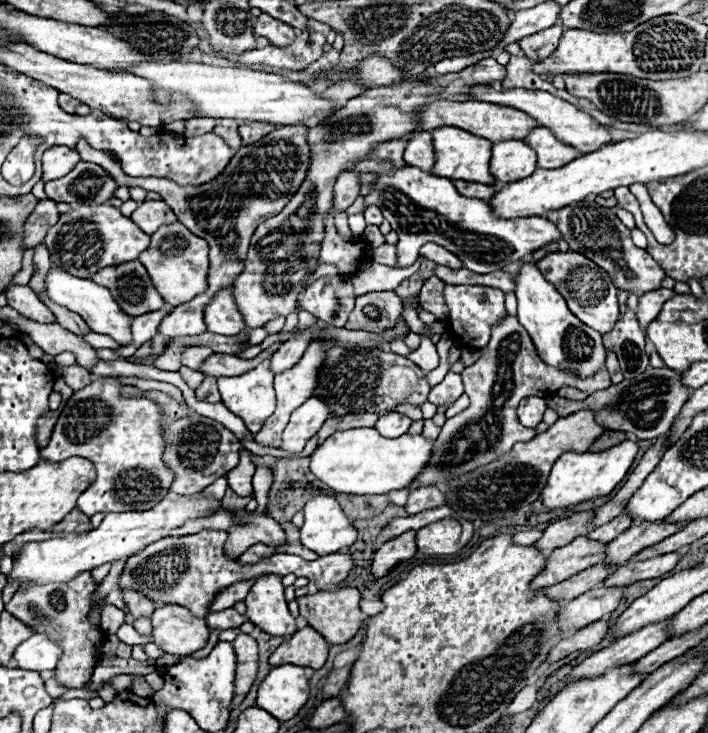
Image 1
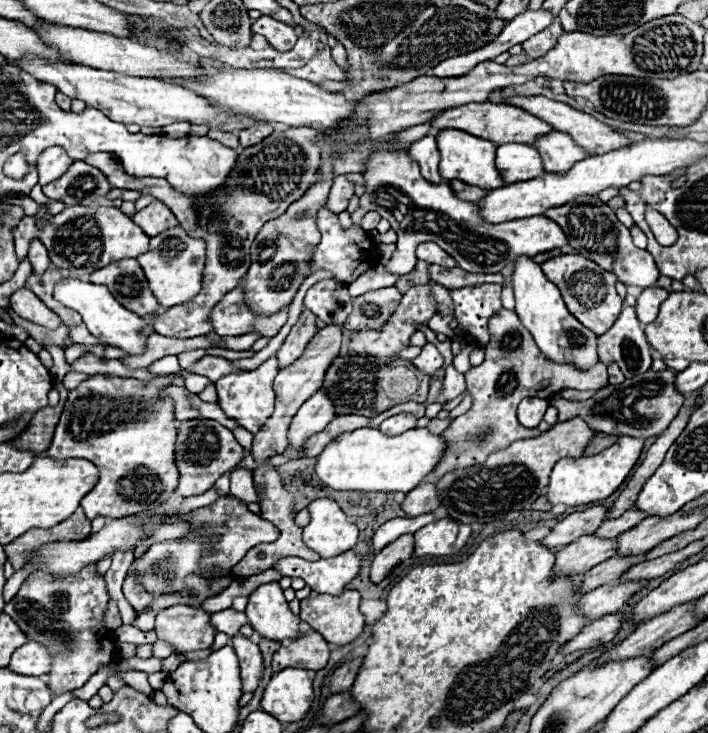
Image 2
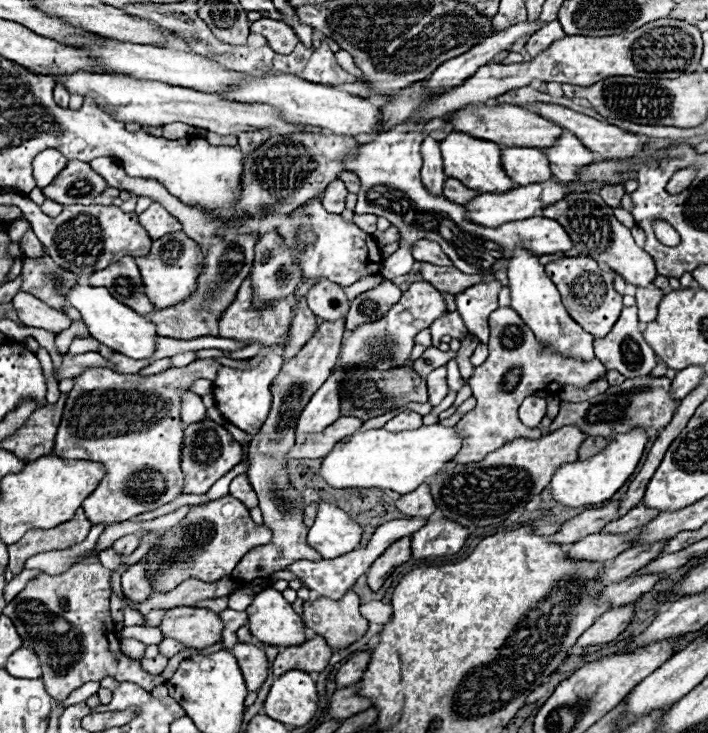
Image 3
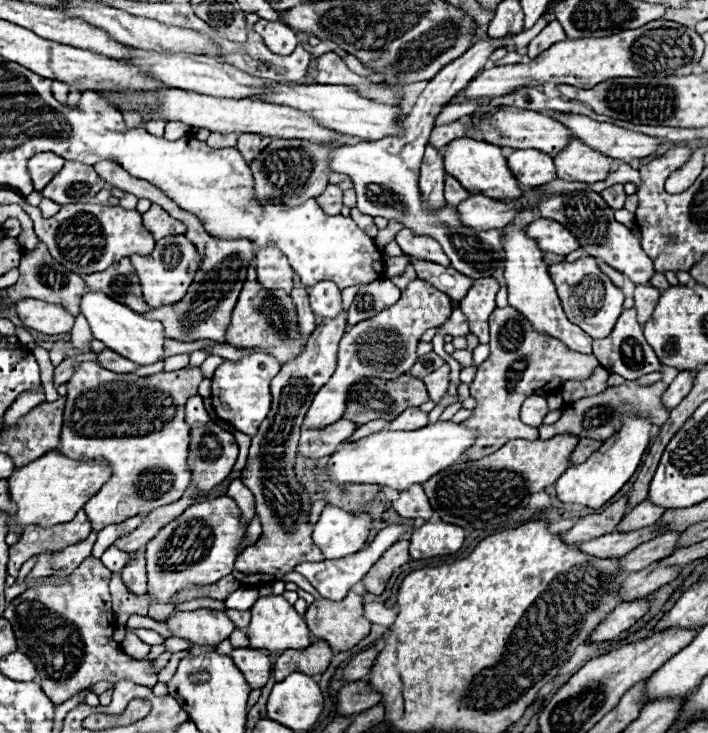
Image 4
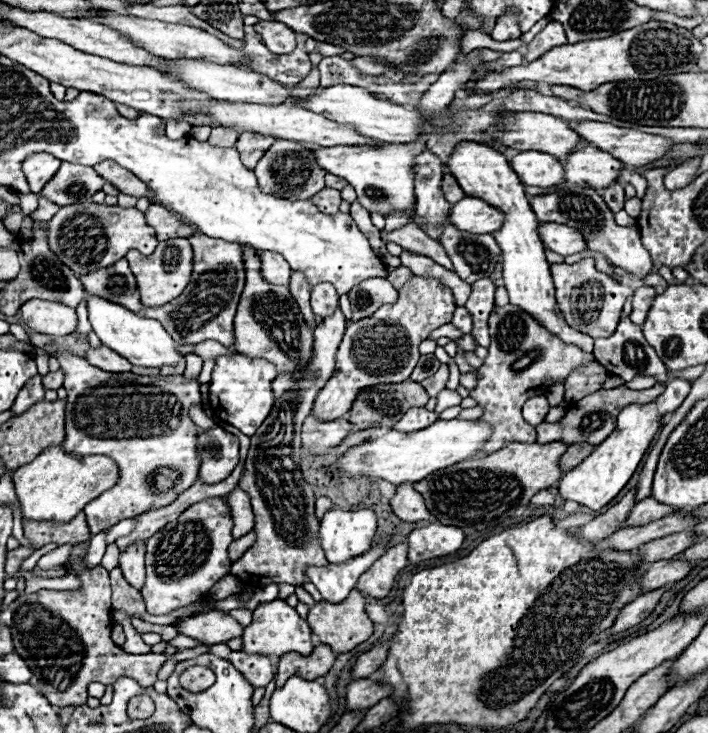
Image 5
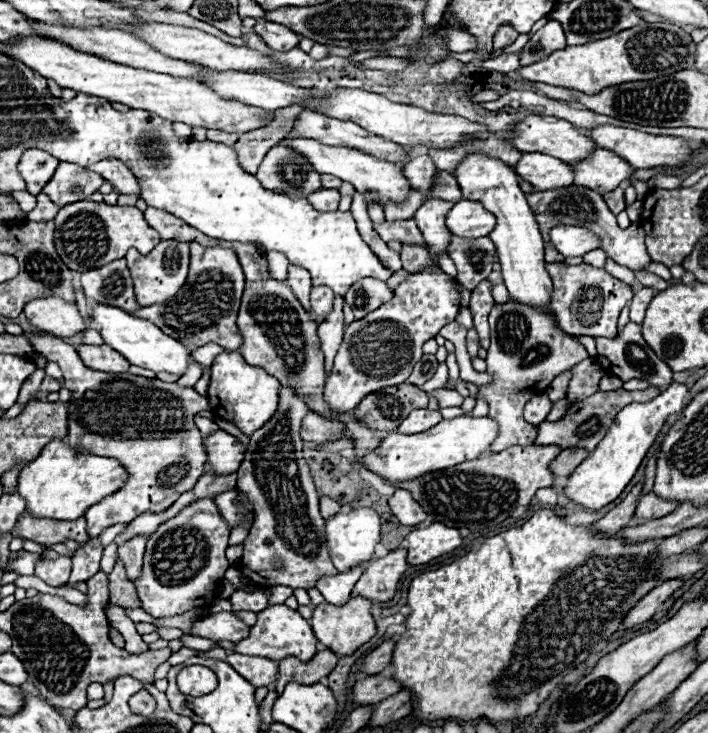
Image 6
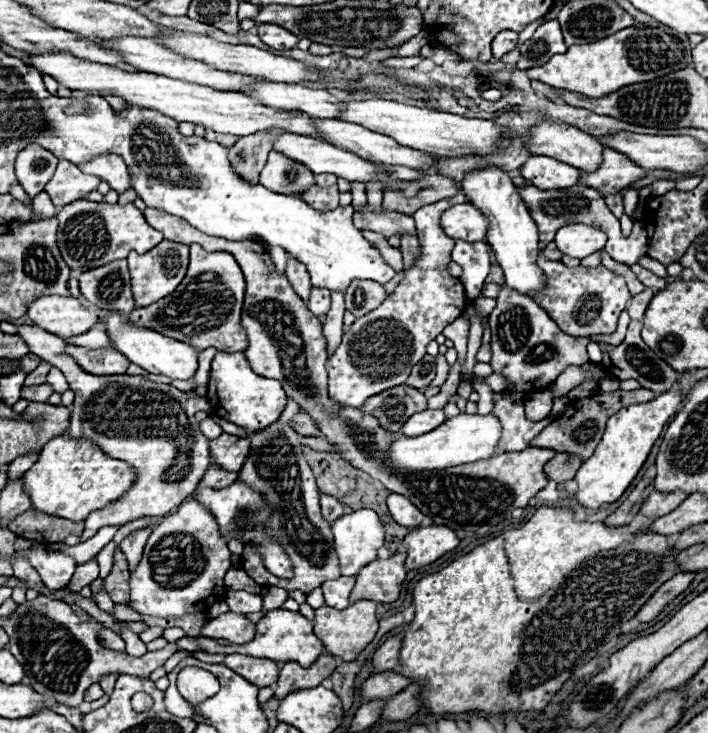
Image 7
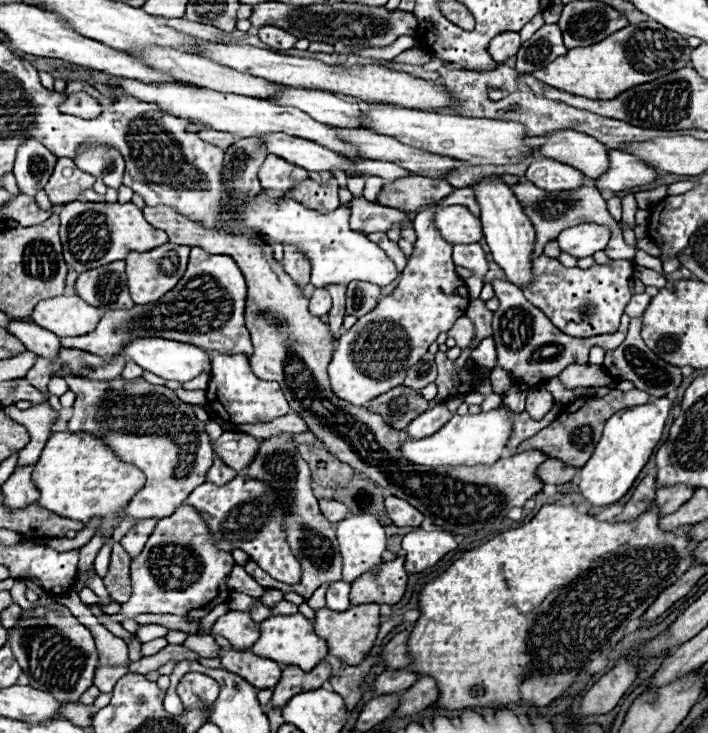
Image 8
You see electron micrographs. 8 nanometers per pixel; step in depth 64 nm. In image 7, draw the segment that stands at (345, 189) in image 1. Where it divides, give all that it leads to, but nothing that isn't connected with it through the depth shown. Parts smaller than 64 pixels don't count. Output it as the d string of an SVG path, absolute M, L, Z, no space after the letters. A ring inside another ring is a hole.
M312 186L306 192L302 192L300 198L306 200L316 210L334 210L338 206L338 188L336 186L332 186L332 188Z

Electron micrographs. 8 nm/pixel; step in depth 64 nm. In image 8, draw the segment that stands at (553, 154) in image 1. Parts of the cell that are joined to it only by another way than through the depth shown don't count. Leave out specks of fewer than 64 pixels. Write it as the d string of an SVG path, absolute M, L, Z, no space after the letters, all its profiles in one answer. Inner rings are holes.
M608 150L608 170L598 176L596 180L588 180L588 184L596 186L598 190L628 190L634 186L644 186L656 180L658 170L644 164L636 156L622 152L622 150Z

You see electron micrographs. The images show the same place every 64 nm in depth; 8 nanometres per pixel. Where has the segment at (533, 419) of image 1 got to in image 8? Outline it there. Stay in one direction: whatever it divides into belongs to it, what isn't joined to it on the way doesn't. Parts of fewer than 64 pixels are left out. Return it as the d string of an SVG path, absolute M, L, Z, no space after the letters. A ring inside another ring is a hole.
M538 386L538 388L532 388L528 392L528 400L526 400L526 412L530 414L530 418L534 420L542 420L554 406L554 398L552 394L544 388L544 386Z

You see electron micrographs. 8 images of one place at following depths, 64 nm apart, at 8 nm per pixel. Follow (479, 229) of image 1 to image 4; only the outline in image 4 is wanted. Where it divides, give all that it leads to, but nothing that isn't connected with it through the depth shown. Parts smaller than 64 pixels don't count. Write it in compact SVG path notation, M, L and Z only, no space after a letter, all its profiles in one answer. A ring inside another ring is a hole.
M508 34L504 38L492 38L488 42L482 40L470 46L468 52L464 52L460 58L444 66L432 80L428 80L418 102L414 104L414 108L402 122L402 136L388 136L374 142L360 142L356 146L340 146L330 154L332 170L348 174L352 178L354 190L358 194L360 212L370 216L382 216L388 220L398 220L402 222L404 228L412 230L416 236L432 236L434 240L440 242L442 250L452 260L452 266L460 270L464 276L470 276L476 280L492 276L494 270L500 266L500 262L504 262L504 246L502 246L504 230L502 228L474 230L474 228L462 226L458 218L458 210L454 206L428 210L424 206L418 187L419 171L428 136L434 126L434 118L440 114L440 108L452 96L456 96L456 92L464 90L464 86L484 68L490 54L498 50L504 40L512 36L514 34ZM370 192L372 192L372 202L370 202ZM538 218L526 226L526 236L532 236L532 240L538 242L538 248L542 252L554 252L554 254L570 254L578 250L578 240L560 224L554 220ZM406 254L390 257L385 262L384 276L386 276L386 278L398 276L398 274L402 274L402 272L406 270L406 266L408 266L408 264L410 264L410 260L408 260L408 256L406 256Z

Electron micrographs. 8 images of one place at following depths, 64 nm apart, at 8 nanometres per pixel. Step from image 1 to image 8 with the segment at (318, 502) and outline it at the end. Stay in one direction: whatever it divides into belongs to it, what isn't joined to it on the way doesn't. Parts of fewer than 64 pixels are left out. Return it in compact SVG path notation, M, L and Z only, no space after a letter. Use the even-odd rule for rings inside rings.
M374 514L346 516L336 524L336 538L344 560L342 576L346 582L354 582L360 574L382 562L386 534Z

